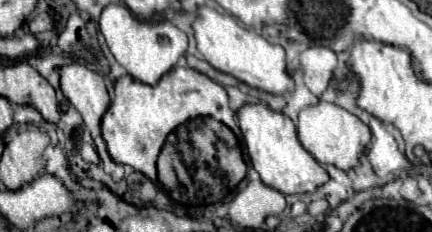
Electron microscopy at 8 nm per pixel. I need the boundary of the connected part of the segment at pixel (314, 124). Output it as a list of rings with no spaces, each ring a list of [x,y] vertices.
[[[318,103],[300,111],[300,121],[296,125],[298,139],[302,147],[314,155],[314,159],[322,165],[334,165],[342,171],[350,171],[360,163],[360,157],[370,143],[370,127],[362,123],[350,111],[334,105],[334,103]]]

